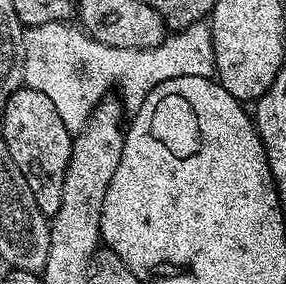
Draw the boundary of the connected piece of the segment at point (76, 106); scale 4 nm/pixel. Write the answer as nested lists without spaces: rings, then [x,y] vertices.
[[[52,20],[46,24],[34,24],[26,27],[23,32],[23,70],[24,83],[30,88],[39,90],[39,94],[47,94],[47,98],[55,105],[59,118],[63,118],[63,126],[67,126],[70,134],[80,132],[81,127],[89,121],[89,116],[96,110],[97,103],[106,99],[113,88],[118,88],[119,99],[126,109],[135,110],[143,106],[147,94],[155,90],[163,82],[171,78],[184,76],[212,77],[217,71],[215,66],[215,50],[213,49],[213,34],[208,23],[192,24],[186,28],[166,35],[159,46],[154,48],[112,48],[80,27],[64,20]]]

